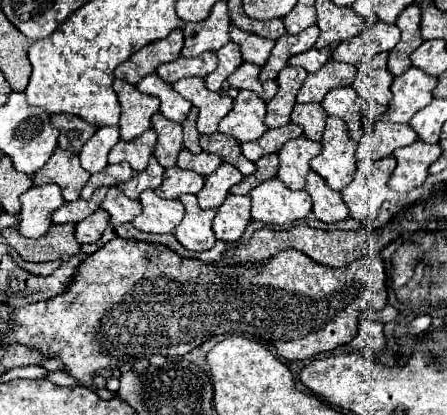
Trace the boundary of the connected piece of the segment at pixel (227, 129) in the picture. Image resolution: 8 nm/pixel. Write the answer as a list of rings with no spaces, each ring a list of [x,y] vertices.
[[[241,90],[239,96],[235,98],[235,104],[233,104],[233,110],[219,122],[219,132],[223,134],[229,134],[233,136],[235,140],[239,142],[251,142],[251,140],[259,140],[265,132],[267,132],[267,126],[263,124],[265,120],[265,102],[251,90]]]

